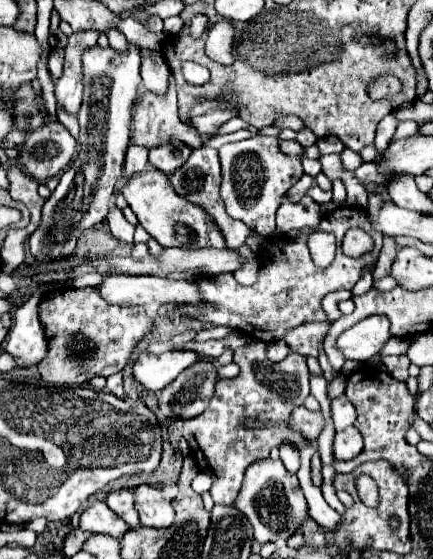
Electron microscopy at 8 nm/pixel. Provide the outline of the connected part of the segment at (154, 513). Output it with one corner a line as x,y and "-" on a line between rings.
139,486
135,492
135,508
141,518
141,526
151,528
169,528
175,520
173,506
163,498
159,488
153,486

